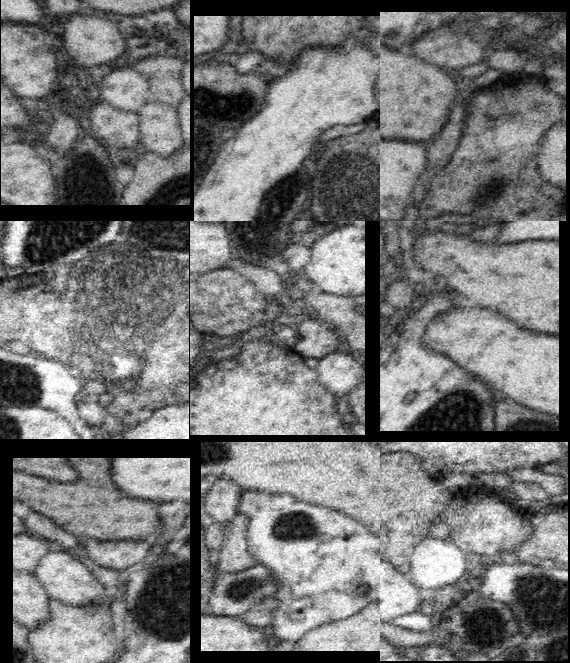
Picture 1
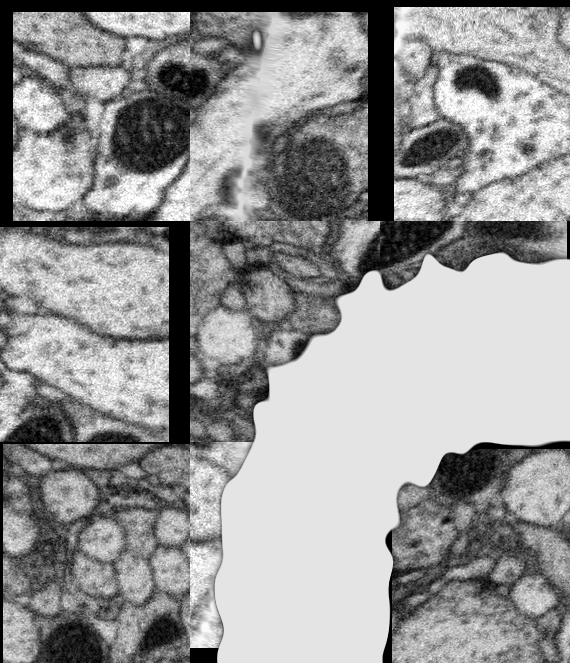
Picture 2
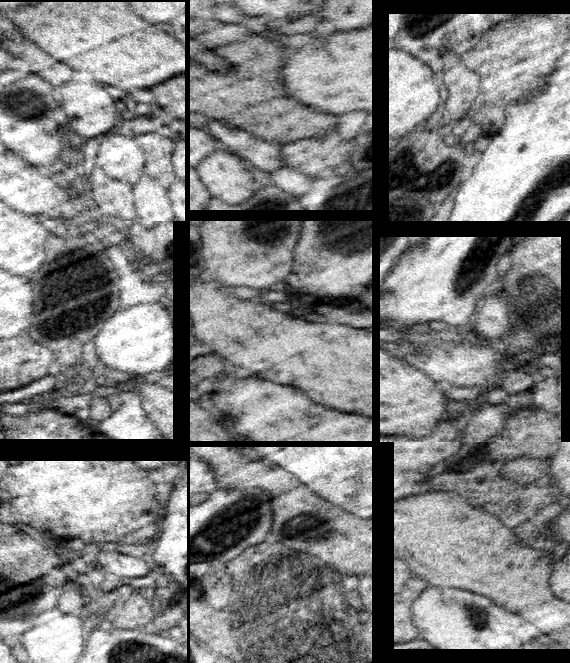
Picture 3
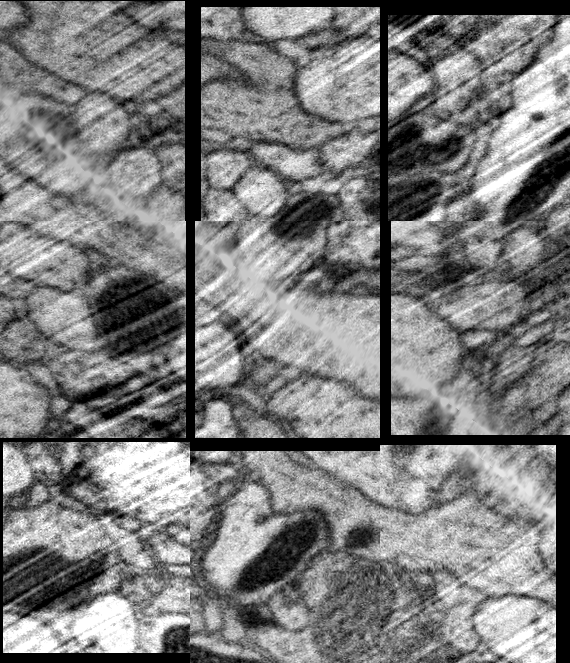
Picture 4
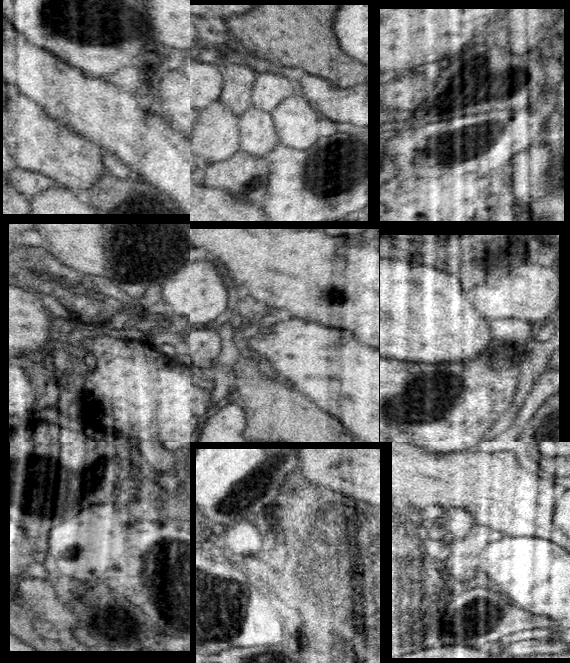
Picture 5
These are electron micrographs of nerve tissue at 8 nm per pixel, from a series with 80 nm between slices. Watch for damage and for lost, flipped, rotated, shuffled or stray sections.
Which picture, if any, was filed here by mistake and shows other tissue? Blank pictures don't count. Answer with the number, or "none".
none

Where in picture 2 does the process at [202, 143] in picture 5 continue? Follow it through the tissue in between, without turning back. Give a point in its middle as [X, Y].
[134, 579]

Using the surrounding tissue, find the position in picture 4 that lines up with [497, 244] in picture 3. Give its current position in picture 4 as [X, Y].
[530, 212]

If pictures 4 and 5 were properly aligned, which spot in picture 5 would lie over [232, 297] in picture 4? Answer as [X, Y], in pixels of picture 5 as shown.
[235, 235]

